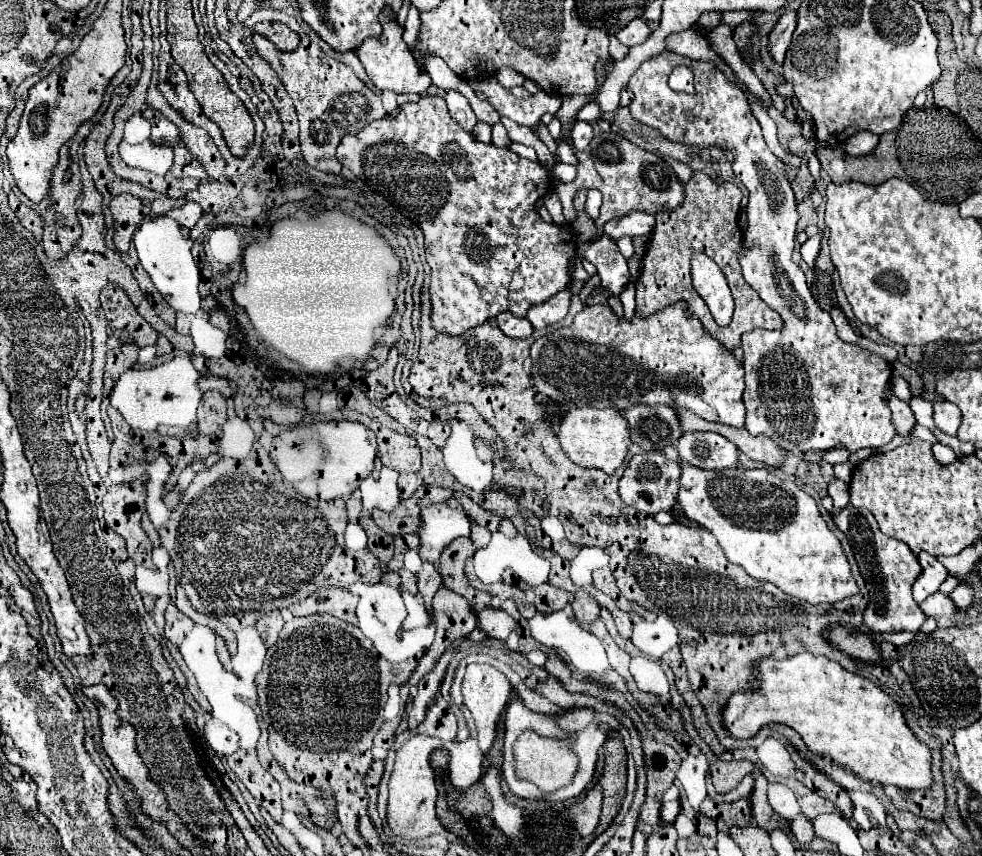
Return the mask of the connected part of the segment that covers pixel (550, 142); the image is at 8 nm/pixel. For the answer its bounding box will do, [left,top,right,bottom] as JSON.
[537,121,559,163]

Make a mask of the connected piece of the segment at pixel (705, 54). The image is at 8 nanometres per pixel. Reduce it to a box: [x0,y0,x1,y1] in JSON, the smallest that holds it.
[667,29,737,85]

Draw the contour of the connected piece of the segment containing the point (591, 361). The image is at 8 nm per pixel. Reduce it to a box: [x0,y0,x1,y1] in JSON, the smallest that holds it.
[531,301,745,427]

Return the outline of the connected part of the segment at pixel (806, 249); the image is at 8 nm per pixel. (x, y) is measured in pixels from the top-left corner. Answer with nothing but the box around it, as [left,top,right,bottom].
[801,233,821,263]

